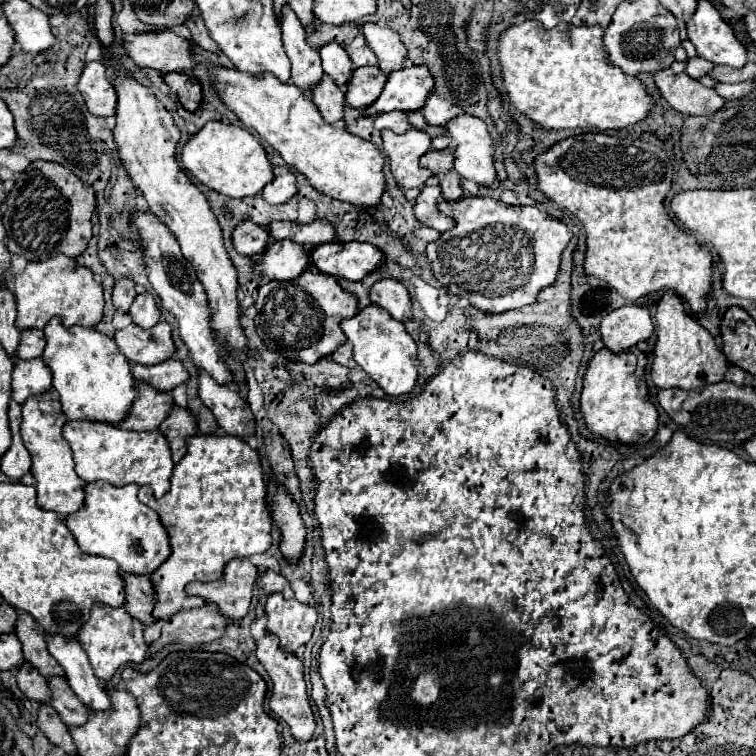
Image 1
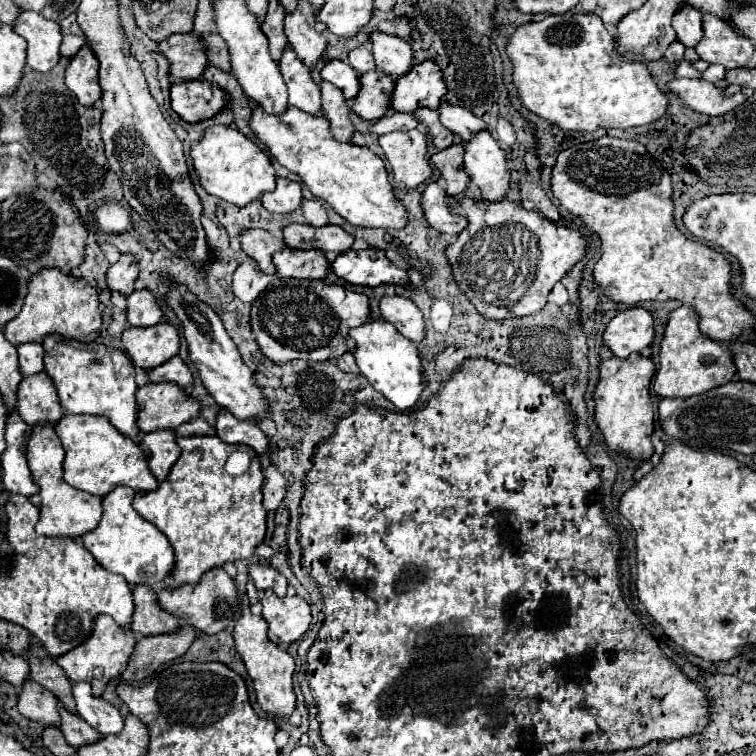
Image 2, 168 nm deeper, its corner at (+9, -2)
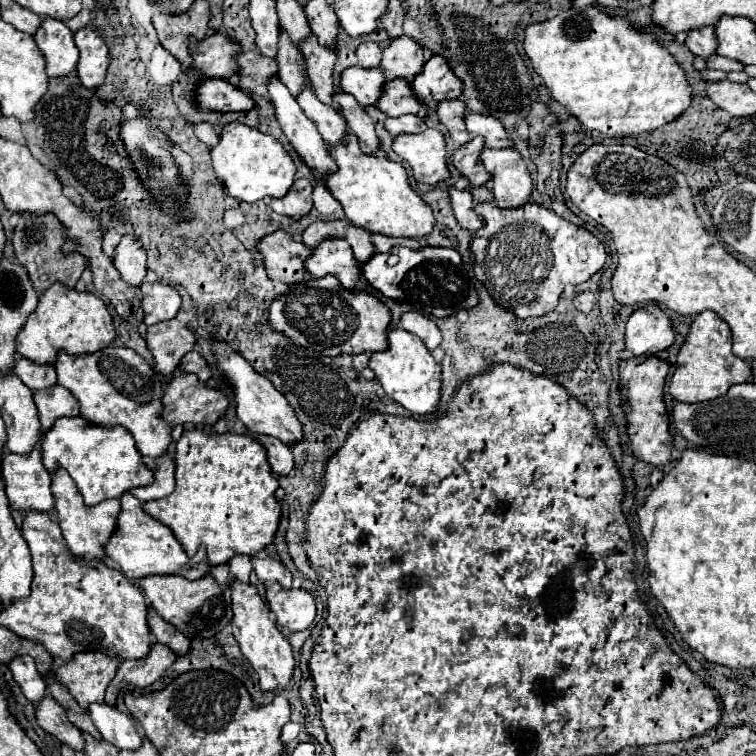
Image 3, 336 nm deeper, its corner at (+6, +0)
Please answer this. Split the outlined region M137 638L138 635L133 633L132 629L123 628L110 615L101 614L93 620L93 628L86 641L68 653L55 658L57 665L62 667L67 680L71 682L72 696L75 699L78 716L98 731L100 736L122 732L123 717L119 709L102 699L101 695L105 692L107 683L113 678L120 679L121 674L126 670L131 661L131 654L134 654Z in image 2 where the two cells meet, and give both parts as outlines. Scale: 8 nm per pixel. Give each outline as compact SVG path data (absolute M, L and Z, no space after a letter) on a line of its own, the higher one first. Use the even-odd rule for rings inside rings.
M97 615L93 620L93 628L86 641L83 641L77 648L55 658L57 665L62 667L67 680L85 681L92 687L92 695L100 697L106 689L107 683L113 678L120 679L121 674L126 670L131 661L131 654L134 654L138 635L130 628L123 628L114 621L110 615Z
M85 681L71 682L72 696L75 699L78 716L91 725L100 736L110 736L122 732L123 717L119 709L102 697L92 695L92 687Z

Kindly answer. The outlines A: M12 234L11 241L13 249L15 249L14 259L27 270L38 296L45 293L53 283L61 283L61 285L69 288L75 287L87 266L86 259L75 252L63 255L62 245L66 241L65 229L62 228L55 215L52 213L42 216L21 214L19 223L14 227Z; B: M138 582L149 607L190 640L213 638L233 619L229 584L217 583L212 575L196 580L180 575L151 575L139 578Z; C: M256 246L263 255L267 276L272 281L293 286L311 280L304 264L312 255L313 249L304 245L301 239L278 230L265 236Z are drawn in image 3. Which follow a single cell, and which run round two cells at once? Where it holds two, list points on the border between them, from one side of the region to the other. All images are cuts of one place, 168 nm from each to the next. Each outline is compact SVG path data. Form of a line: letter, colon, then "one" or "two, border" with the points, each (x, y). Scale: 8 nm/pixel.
A: one
B: one
C: one

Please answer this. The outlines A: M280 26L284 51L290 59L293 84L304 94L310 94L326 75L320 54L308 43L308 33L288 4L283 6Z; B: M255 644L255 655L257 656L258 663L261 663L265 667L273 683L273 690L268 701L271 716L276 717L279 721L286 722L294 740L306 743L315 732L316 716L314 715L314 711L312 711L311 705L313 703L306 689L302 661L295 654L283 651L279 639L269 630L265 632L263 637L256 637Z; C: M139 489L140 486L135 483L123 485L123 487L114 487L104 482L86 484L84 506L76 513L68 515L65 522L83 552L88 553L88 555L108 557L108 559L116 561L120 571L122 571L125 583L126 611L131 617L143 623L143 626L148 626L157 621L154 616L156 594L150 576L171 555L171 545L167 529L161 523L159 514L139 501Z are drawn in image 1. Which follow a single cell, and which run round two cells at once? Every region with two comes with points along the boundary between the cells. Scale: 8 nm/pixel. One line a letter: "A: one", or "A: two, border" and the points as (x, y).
A: one
B: one
C: two, border (122, 574), (145, 574), (149, 576)

